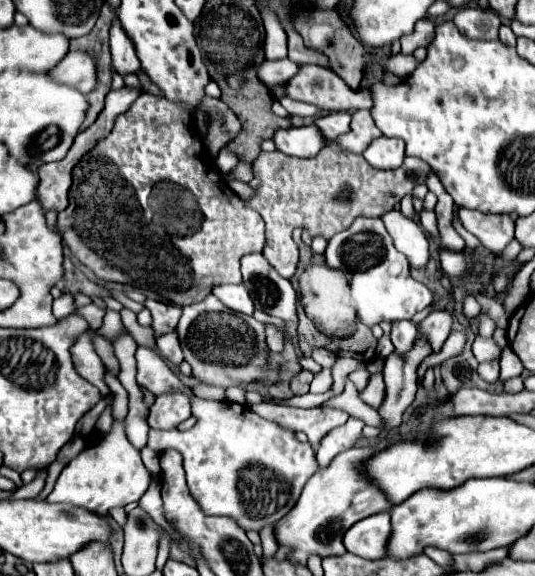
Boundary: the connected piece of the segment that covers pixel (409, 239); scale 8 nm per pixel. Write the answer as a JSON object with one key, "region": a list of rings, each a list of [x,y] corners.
{"region":[[[391,210],[383,216],[387,232],[395,242],[395,248],[407,256],[409,266],[417,270],[425,270],[429,262],[429,242],[423,228],[415,222],[405,218],[399,210]]]}

